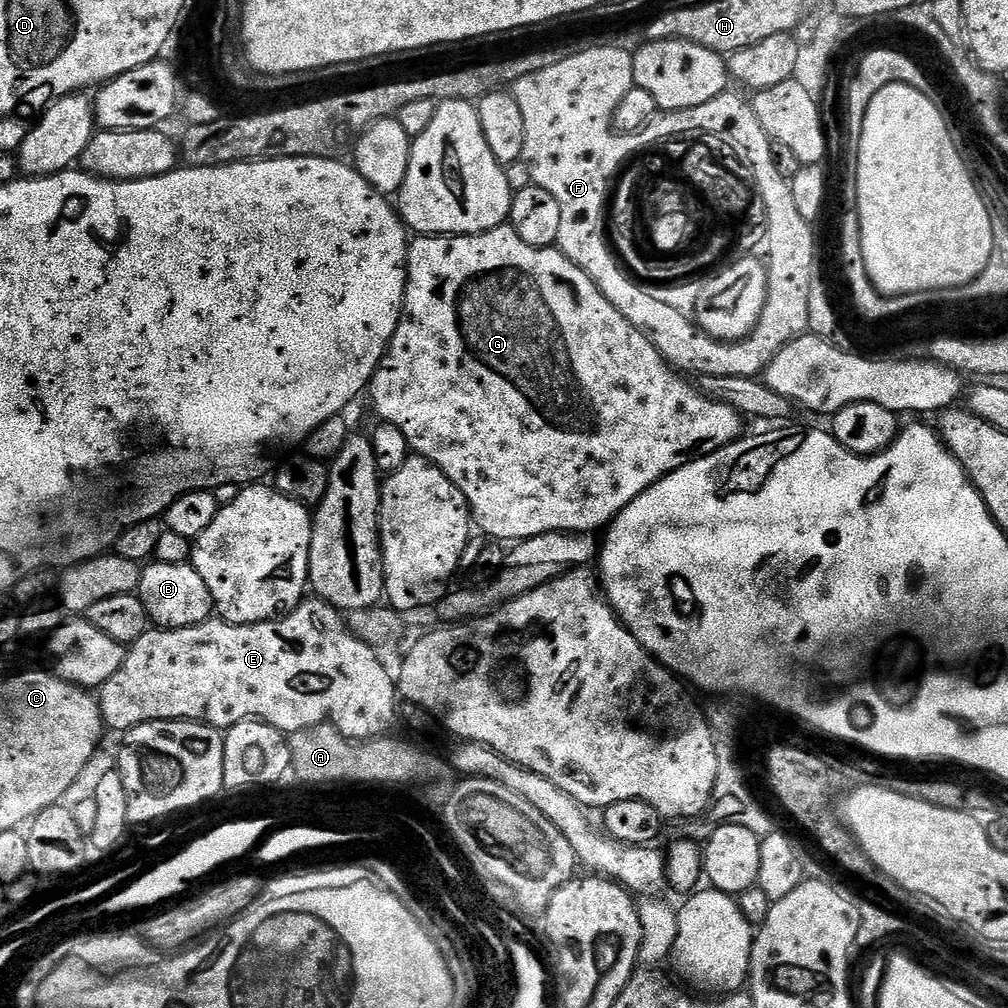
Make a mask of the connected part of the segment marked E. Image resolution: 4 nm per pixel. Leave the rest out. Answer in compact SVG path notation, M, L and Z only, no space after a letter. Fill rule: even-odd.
M319 598L305 599L292 612L274 620L267 620L261 624L228 624L219 618L207 620L205 624L190 626L182 630L153 627L142 638L133 644L127 645L126 655L118 674L104 683L99 689L100 713L104 715L104 723L109 729L120 728L127 730L136 728L146 722L155 720L198 720L202 724L209 724L211 728L227 730L243 720L261 720L286 734L301 732L307 728L316 728L322 723L329 723L349 740L363 742L373 738L384 738L389 735L392 723L398 720L398 688L394 683L394 676L384 669L384 664L379 660L377 649L362 642L346 626L346 620L337 609L325 600Z

